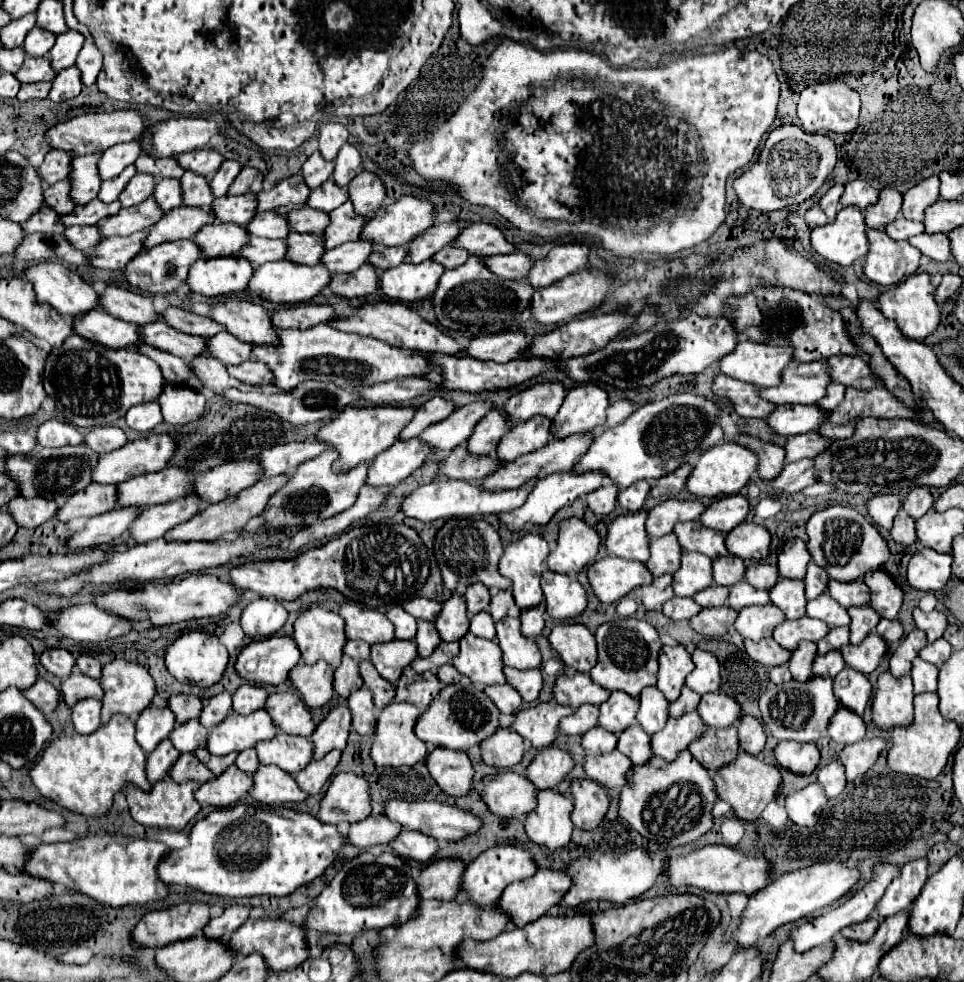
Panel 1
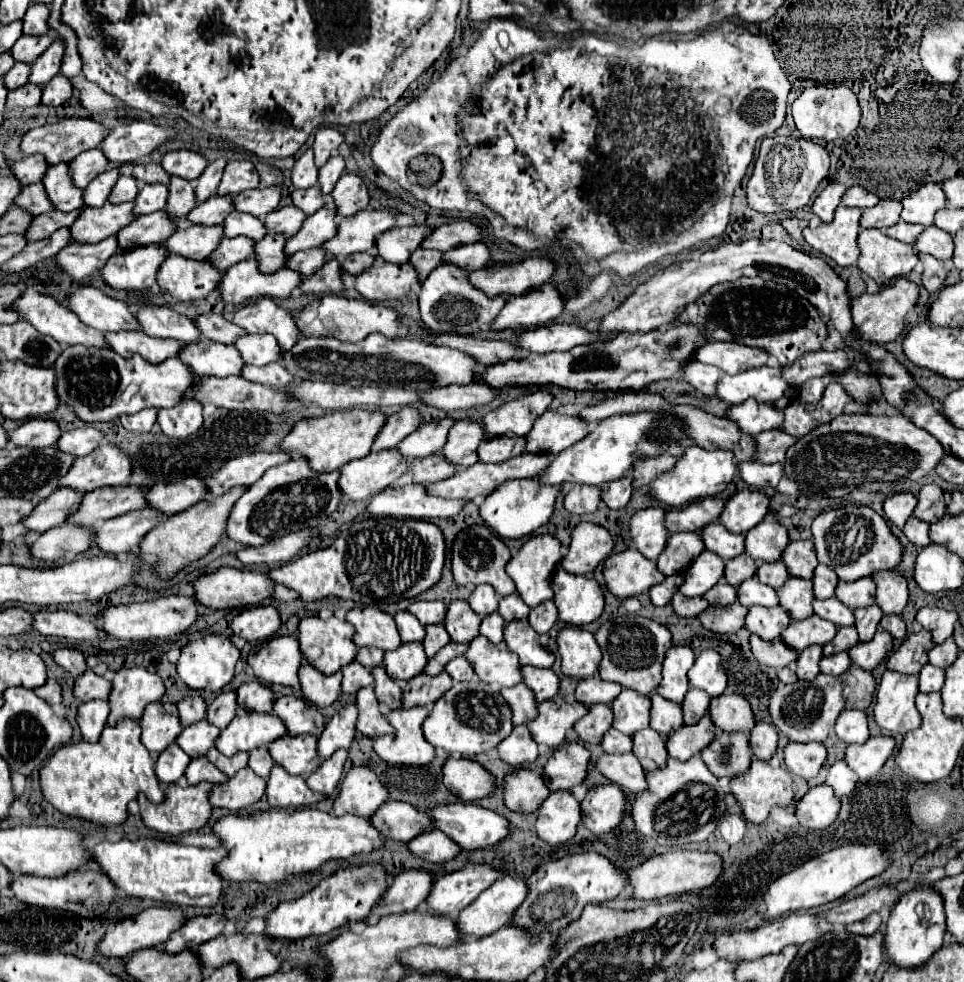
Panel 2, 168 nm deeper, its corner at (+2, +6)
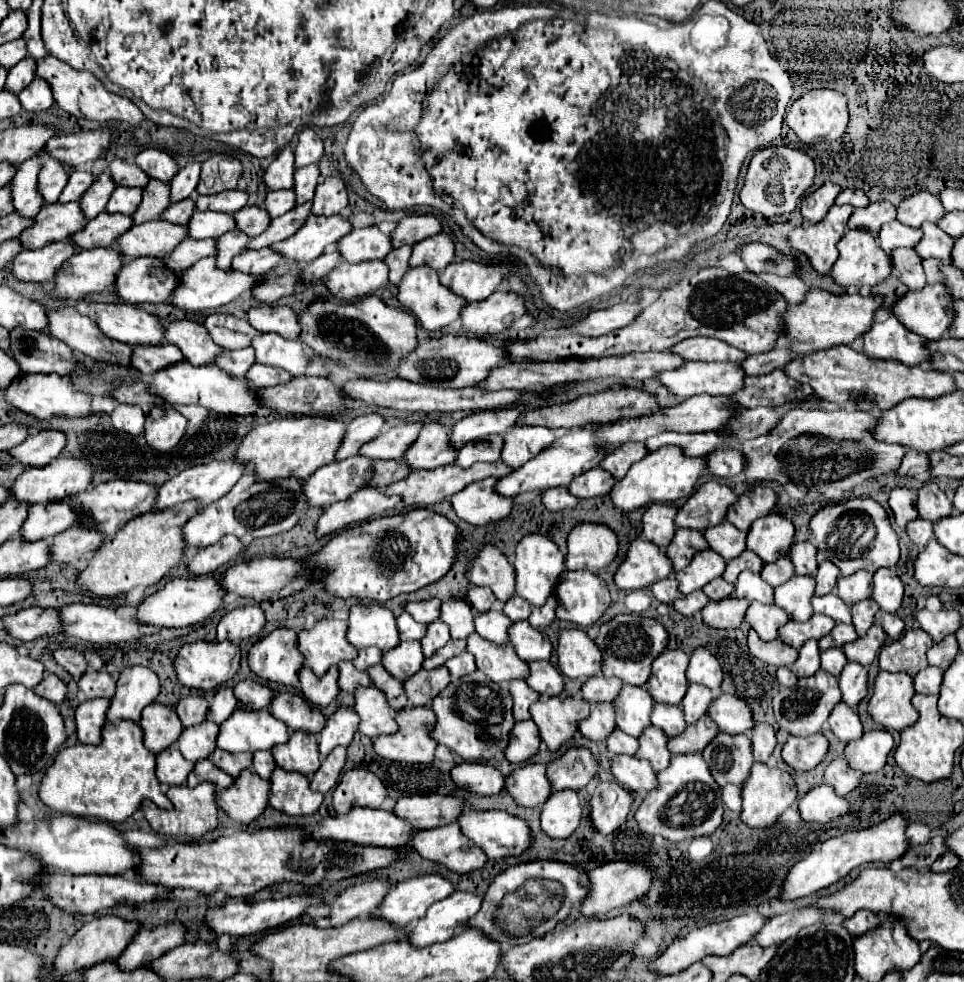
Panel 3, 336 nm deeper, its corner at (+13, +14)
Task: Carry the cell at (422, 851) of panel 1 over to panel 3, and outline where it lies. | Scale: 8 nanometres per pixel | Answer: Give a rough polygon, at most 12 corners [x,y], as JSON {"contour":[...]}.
{"contour":[[458,824],[422,830],[416,852],[456,874],[486,864]]}

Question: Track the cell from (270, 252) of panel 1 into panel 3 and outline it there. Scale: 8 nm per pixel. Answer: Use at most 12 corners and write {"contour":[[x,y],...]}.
{"contour":[[216,240],[180,242],[164,266],[174,272],[216,254]]}

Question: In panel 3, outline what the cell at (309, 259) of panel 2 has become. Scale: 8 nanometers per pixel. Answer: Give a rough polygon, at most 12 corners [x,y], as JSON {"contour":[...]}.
{"contour":[[270,248],[246,250],[230,270],[260,278],[284,258]]}

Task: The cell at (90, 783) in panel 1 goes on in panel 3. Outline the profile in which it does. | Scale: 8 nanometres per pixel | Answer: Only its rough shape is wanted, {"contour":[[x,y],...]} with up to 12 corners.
{"contour":[[142,726],[58,752],[40,786],[60,814],[128,820],[172,808]]}

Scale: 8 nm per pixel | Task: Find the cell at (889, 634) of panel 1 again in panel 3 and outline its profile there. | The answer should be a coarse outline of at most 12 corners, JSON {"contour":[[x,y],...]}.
{"contour":[[880,610],[880,624],[892,640],[904,630],[904,622],[896,614]]}

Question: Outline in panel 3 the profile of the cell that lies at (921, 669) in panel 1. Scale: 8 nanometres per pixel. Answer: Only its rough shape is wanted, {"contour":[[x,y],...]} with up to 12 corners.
{"contour":[[928,666],[914,676],[918,694],[938,694],[942,670]]}

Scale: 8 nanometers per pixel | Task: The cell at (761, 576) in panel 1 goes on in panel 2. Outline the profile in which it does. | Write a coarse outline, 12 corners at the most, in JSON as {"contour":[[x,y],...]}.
{"contour":[[783,562],[759,564],[755,576],[771,588],[789,578]]}

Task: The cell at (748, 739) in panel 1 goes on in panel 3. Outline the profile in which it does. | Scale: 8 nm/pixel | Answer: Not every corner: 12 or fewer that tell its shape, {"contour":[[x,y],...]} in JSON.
{"contour":[[756,724],[752,750],[756,762],[768,762],[776,748],[774,728]]}

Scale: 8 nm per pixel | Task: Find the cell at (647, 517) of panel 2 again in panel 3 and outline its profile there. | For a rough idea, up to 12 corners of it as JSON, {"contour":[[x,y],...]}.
{"contour":[[654,504],[644,512],[642,536],[660,550],[672,542],[678,508]]}

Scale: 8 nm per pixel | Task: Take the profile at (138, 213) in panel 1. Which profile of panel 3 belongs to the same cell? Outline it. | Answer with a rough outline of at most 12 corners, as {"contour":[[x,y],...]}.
{"contour":[[56,202],[18,236],[26,250],[68,240],[88,220],[78,202]]}

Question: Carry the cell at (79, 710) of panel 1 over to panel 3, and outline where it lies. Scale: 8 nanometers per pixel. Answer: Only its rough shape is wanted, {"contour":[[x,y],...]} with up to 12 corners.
{"contour":[[84,700],[76,710],[82,744],[100,744],[110,700]]}

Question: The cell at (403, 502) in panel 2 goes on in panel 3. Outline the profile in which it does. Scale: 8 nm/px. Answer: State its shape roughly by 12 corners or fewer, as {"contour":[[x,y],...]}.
{"contour":[[364,486],[326,508],[316,538],[366,522],[400,506],[398,496]]}

